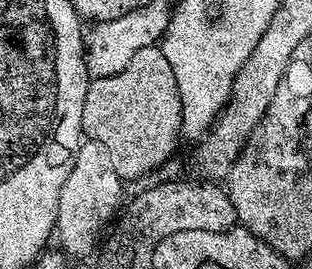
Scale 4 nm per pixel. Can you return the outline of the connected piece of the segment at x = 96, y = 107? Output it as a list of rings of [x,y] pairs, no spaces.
[[[159,46],[147,47],[146,49],[138,49],[138,53],[134,53],[134,57],[130,57],[130,61],[126,61],[126,69],[122,69],[122,73],[114,73],[110,77],[102,77],[101,79],[92,79],[86,89],[86,101],[82,101],[82,132],[88,139],[101,142],[106,145],[107,151],[111,154],[111,162],[120,178],[124,181],[129,179],[140,179],[143,175],[148,175],[151,171],[156,171],[172,154],[176,151],[176,146],[182,143],[182,101],[178,97],[178,81],[174,81],[174,69],[170,69],[170,61],[166,61],[166,57],[160,52]]]

